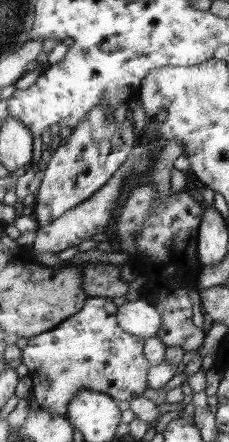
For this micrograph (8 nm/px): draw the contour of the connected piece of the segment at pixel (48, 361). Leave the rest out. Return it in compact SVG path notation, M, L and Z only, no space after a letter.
M87 297L86 304L78 314L51 331L28 338L28 345L24 347L22 358L32 379L31 391L34 394L34 401L39 407L68 419L68 402L83 389L105 393L118 402L136 399L146 391L147 373L151 364L143 353L144 339L120 329L116 321L118 307L119 301L112 298Z

